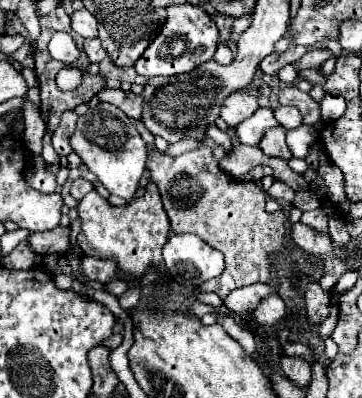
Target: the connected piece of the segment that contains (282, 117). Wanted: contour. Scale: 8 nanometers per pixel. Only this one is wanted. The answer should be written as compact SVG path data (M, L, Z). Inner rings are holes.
M278 106L278 108L274 108L274 116L276 116L278 124L284 126L286 130L298 128L302 124L302 116L294 106Z

